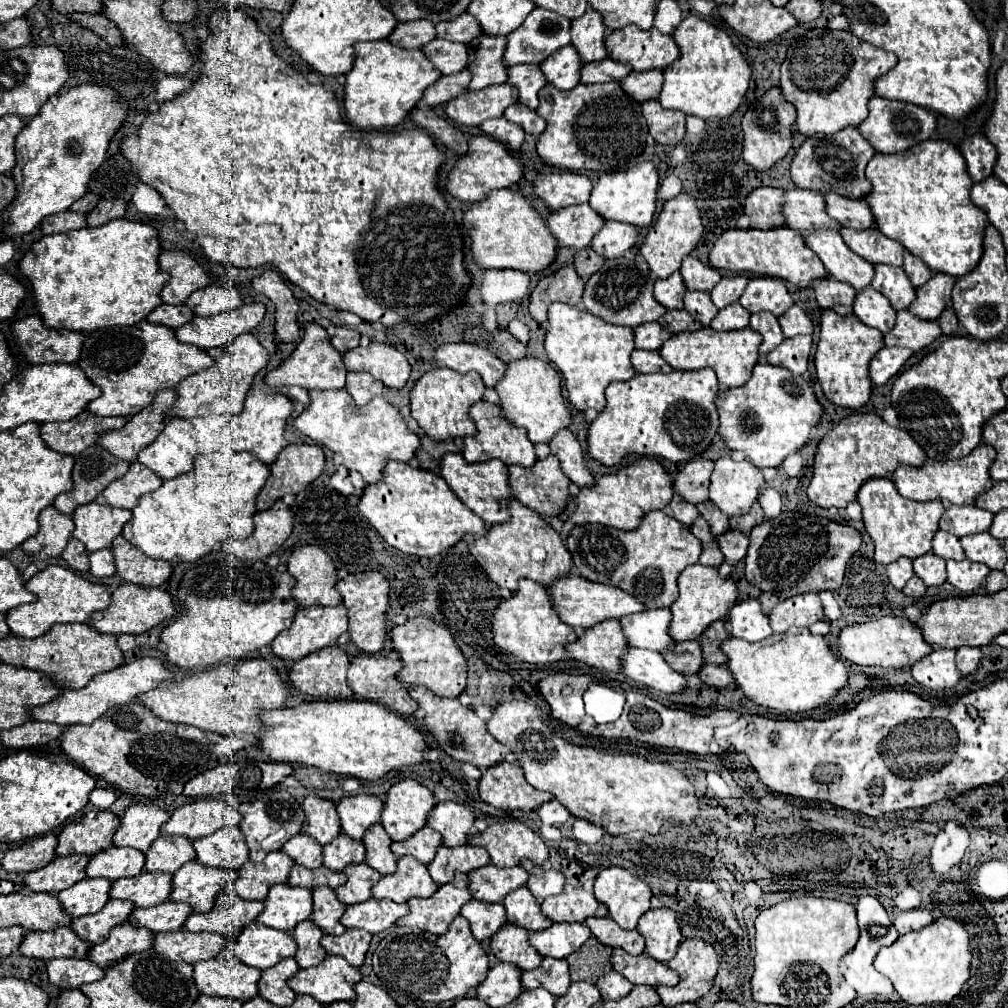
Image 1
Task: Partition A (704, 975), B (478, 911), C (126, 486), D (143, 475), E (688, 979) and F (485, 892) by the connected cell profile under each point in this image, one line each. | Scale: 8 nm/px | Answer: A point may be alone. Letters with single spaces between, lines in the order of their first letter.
A E
B
C D
F

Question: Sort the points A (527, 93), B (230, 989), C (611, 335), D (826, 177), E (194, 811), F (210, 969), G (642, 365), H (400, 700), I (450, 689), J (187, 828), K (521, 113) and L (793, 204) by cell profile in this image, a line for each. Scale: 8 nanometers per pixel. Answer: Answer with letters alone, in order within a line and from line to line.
A
B F
C
D
E J
G
H
I
K
L

